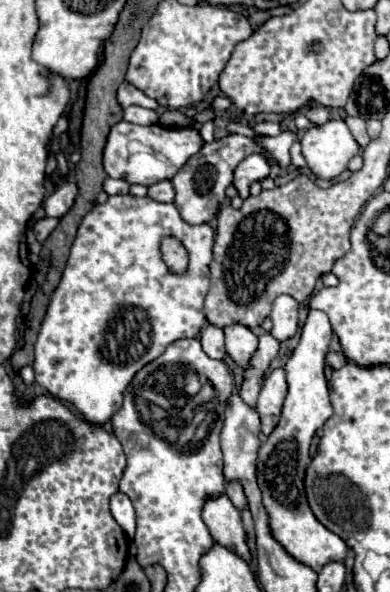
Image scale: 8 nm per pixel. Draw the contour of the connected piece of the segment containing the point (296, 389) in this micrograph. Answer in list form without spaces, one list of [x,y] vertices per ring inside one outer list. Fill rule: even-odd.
[[[310,310],[308,320],[302,328],[300,342],[284,366],[288,380],[288,396],[280,412],[280,422],[268,436],[268,440],[260,446],[256,464],[256,480],[262,490],[262,504],[268,512],[270,534],[294,560],[310,566],[314,572],[320,572],[322,566],[332,560],[342,562],[348,554],[348,546],[344,544],[344,540],[316,520],[304,492],[304,474],[310,464],[308,452],[312,438],[316,430],[322,428],[332,416],[328,384],[324,376],[324,358],[330,340],[332,326],[328,316],[320,310]]]

